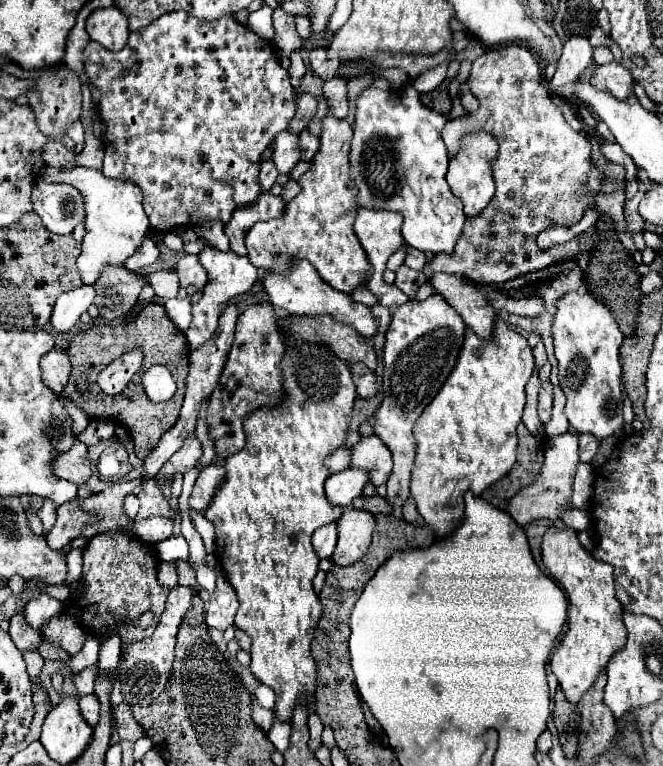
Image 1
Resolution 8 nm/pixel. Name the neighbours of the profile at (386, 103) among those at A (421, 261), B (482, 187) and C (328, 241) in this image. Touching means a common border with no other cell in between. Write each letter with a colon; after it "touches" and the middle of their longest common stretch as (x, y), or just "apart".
A: touches (419, 250)
B: touches (452, 191)
C: touches (348, 166)

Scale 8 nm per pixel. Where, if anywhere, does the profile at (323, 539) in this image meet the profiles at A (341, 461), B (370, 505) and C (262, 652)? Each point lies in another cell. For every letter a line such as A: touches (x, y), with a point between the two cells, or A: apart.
A: apart
B: apart
C: touches (311, 538)

